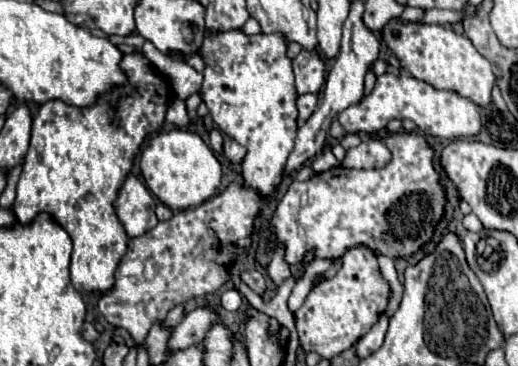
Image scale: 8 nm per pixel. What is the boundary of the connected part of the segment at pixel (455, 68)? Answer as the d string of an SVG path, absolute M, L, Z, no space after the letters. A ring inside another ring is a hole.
M393 18L389 24L385 24L385 28L381 28L381 38L399 58L401 66L417 80L429 82L441 90L455 90L479 106L491 102L491 88L495 84L491 62L475 50L467 36L457 34L451 26L403 22L401 18Z

